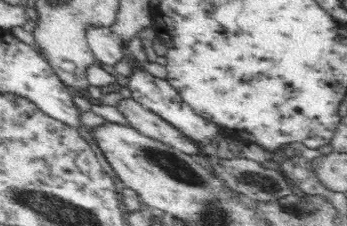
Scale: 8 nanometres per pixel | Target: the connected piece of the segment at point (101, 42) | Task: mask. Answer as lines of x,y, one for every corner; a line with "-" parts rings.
87,27
86,39
98,63
114,65
123,58
120,37
109,27

